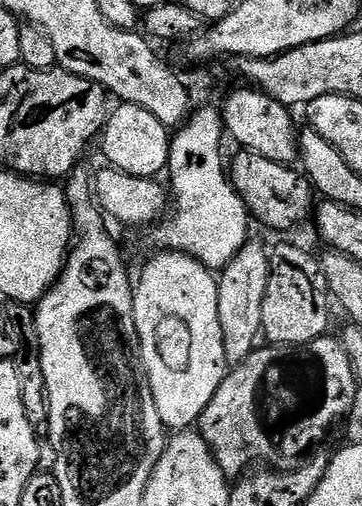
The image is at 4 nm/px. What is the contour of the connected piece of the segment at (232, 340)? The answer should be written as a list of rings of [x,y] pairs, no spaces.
[[[247,240],[240,248],[238,255],[220,271],[218,311],[220,312],[220,332],[224,336],[227,363],[237,364],[244,361],[259,345],[262,334],[264,292],[268,292],[269,275],[270,250],[254,240]]]

